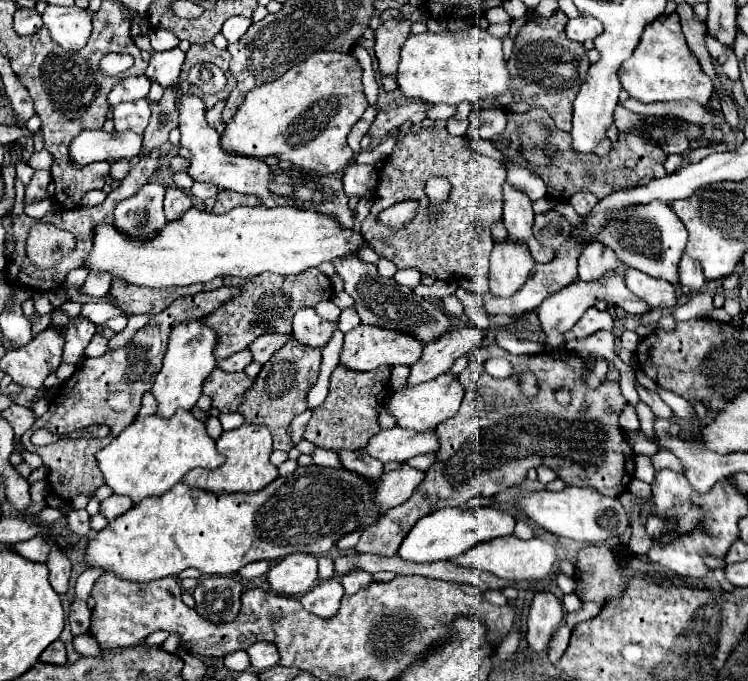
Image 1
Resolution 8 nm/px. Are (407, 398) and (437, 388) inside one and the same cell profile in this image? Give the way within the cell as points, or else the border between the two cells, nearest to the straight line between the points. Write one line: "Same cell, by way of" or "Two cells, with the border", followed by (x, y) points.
Same cell, by way of (422, 394)

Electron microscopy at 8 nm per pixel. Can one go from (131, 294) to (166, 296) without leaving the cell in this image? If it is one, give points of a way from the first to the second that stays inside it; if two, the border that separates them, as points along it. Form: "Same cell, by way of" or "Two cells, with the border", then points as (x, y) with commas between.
Same cell, by way of (149, 297)

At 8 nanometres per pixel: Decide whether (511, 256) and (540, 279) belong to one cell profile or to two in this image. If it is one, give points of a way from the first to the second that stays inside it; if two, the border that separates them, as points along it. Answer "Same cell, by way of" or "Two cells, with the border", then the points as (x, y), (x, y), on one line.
Two cells, with the border (490, 293), (497, 298), (512, 298), (512, 295), (515, 295), (524, 286), (524, 283), (527, 283), (532, 274), (532, 269), (537, 264)

